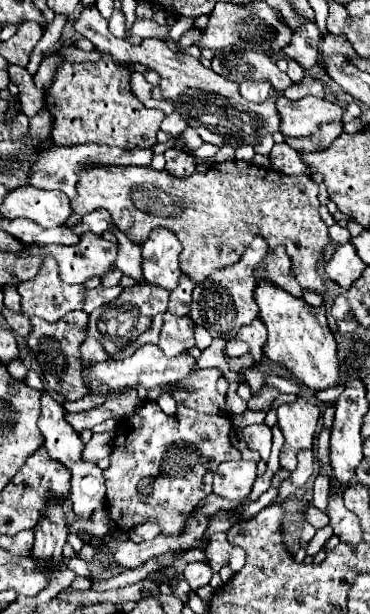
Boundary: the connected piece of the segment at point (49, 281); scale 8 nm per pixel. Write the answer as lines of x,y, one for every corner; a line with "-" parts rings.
45,257
43,259
43,265
39,269
39,273
29,279
29,281
23,281
17,285
17,291
21,295
21,307
23,307
23,315
27,317
33,317
33,315
39,315
41,319
45,321
57,321
61,319
65,313
69,311
75,311
75,309
81,309
85,313
91,313
95,311
97,307
101,305
107,305
109,301
117,299
119,297
119,291
123,291
123,287
103,287
99,285
97,289
85,289
83,285
67,285
59,279
57,275
57,263
53,257

